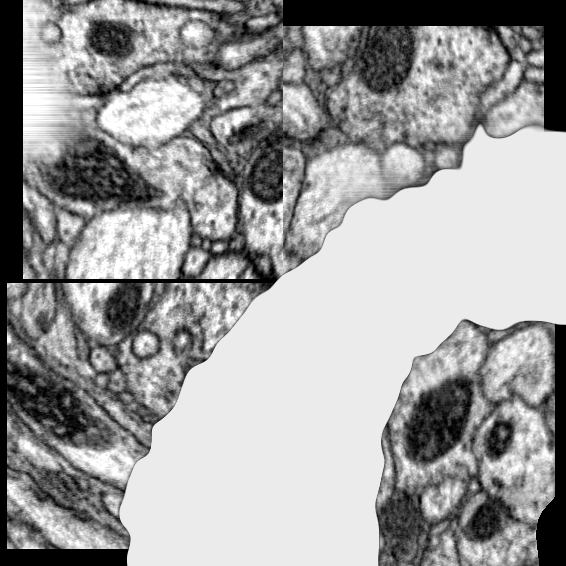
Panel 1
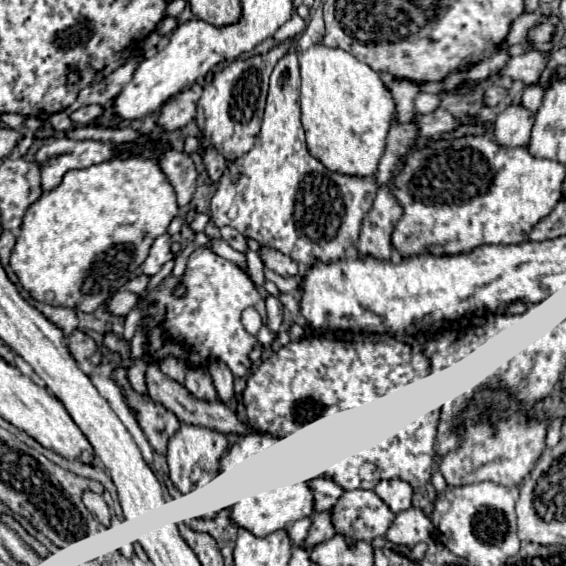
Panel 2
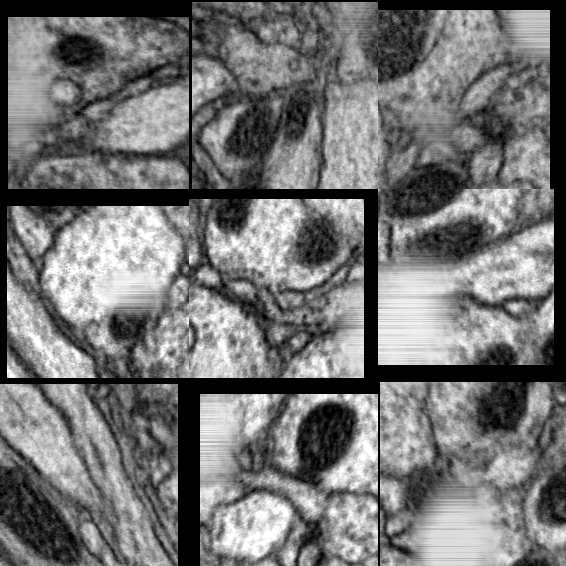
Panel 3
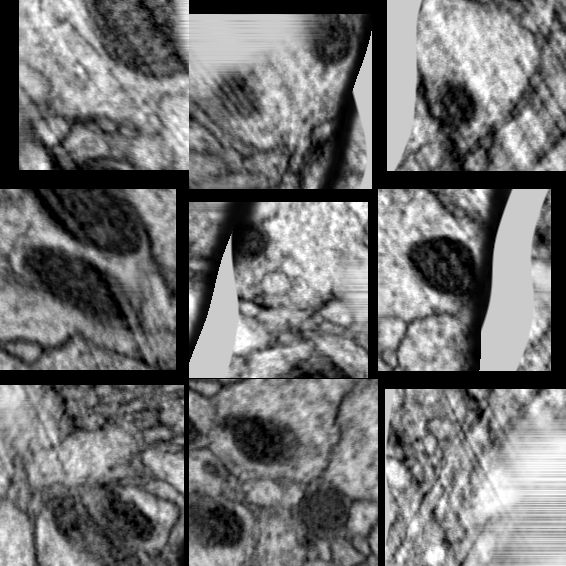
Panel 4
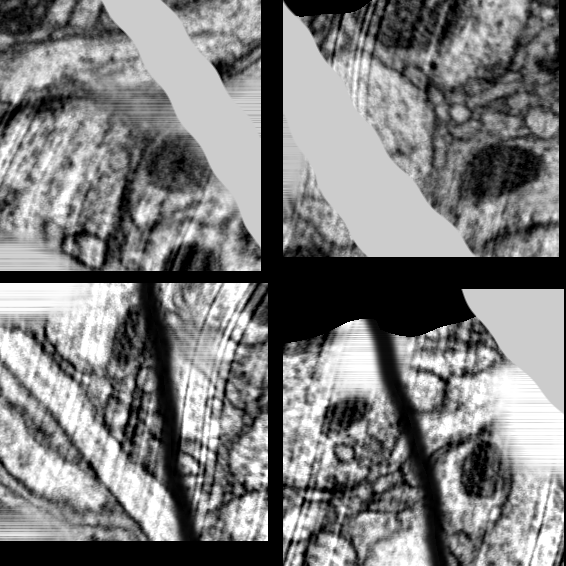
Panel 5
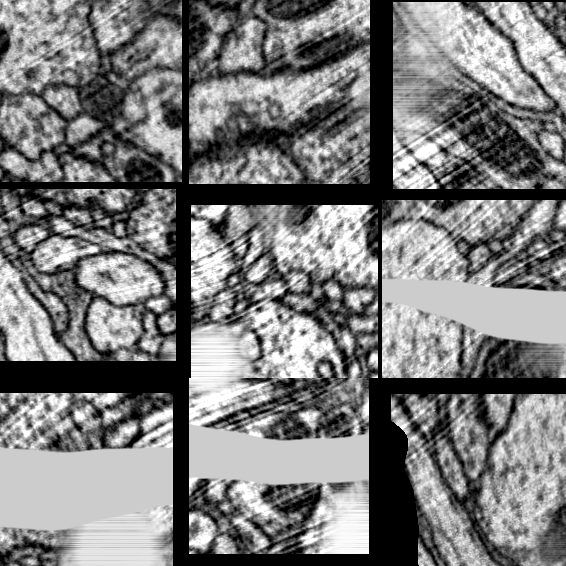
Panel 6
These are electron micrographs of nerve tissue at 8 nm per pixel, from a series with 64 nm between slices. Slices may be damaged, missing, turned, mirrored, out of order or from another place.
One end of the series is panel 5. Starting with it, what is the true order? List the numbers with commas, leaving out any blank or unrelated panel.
5, 2, 6, 3, 4, 1

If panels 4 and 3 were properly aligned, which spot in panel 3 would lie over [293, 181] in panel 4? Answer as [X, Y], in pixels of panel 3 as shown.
[275, 325]

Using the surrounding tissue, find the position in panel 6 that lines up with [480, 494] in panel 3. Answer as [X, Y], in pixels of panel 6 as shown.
[144, 85]

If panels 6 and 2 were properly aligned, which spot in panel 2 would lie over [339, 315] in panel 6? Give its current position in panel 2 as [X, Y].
[269, 278]

